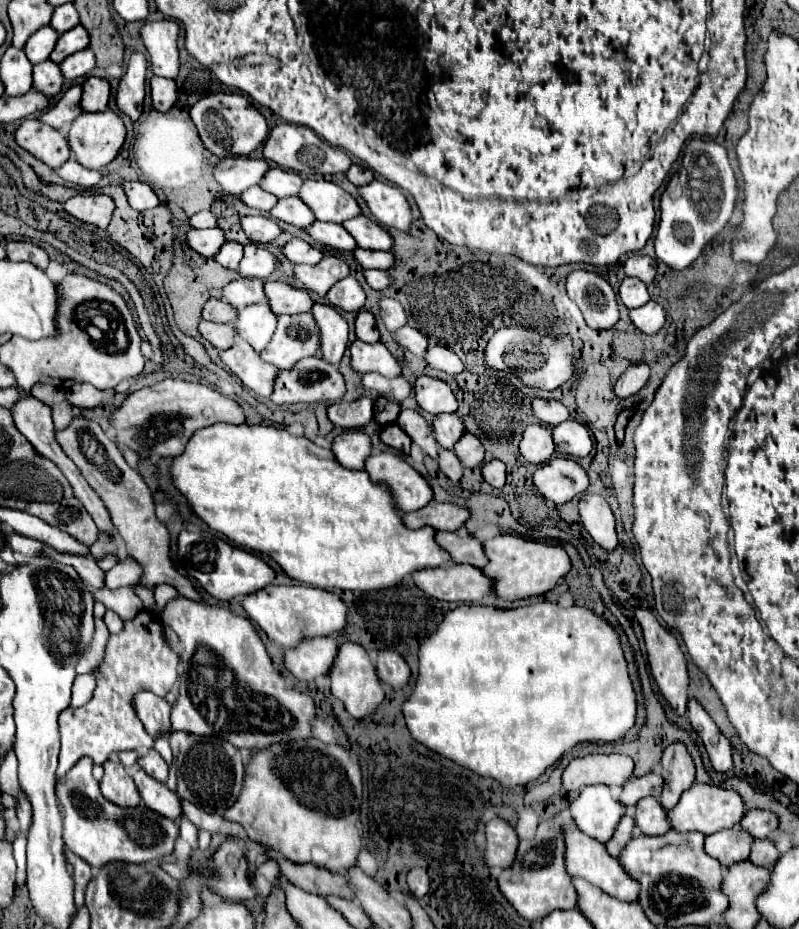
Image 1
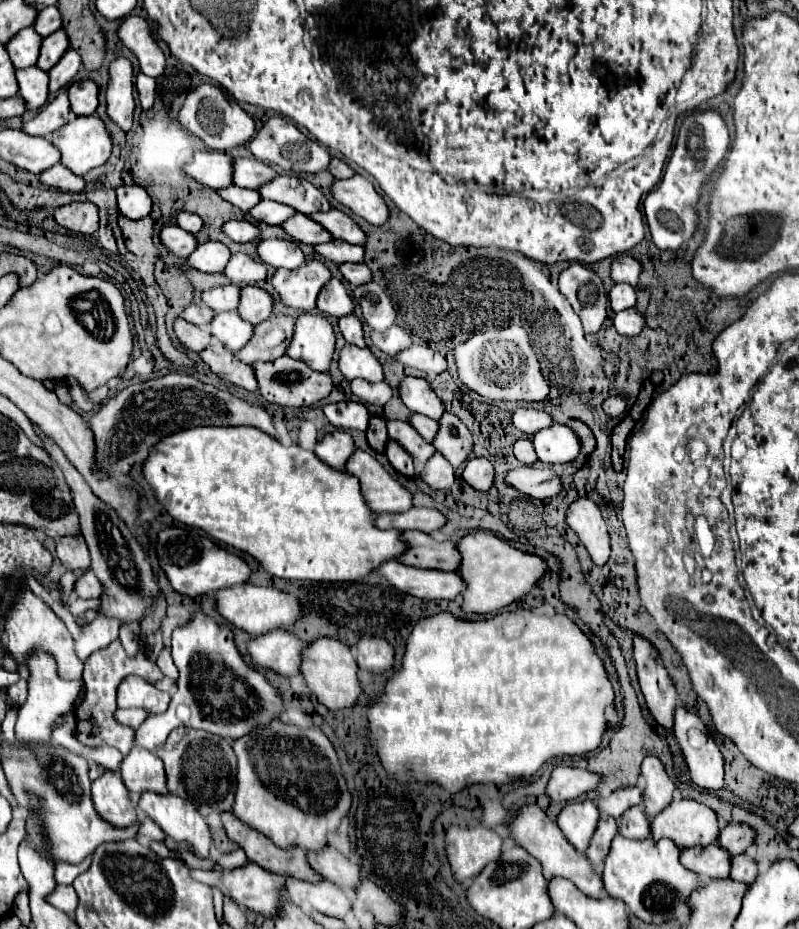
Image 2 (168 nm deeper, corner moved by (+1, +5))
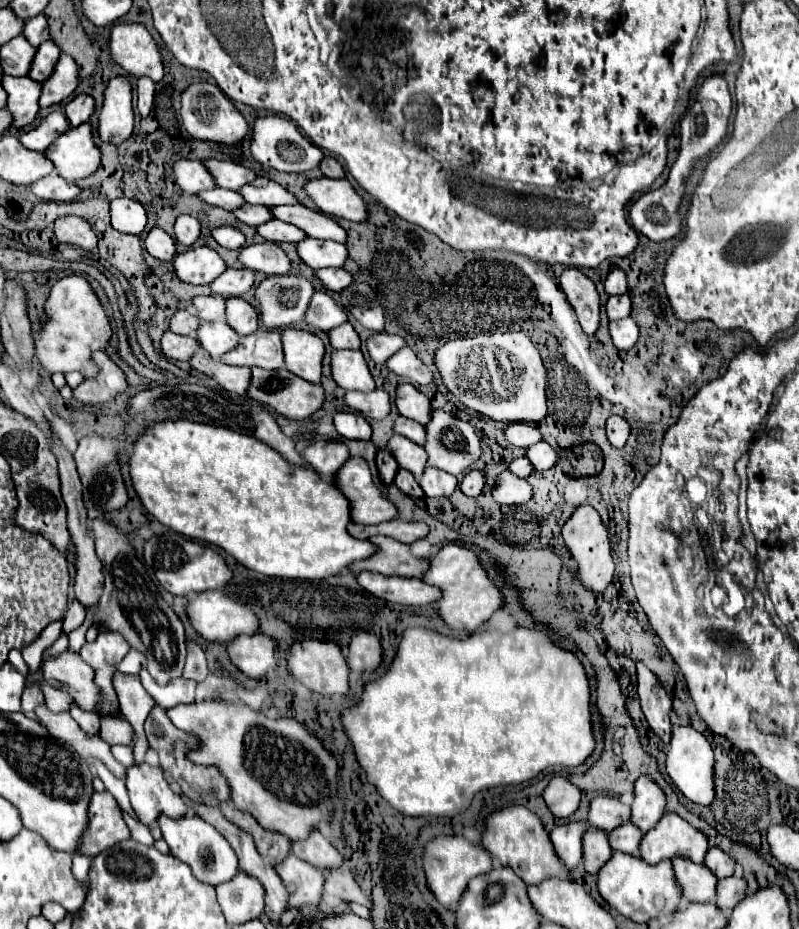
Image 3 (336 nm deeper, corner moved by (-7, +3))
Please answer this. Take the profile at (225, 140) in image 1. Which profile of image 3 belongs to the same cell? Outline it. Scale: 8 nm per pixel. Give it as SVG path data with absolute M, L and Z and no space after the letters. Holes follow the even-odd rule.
M192 83L182 93L182 107L180 107L182 123L186 131L202 141L216 141L224 145L236 145L248 135L248 123L232 105L232 101L214 85L214 83Z

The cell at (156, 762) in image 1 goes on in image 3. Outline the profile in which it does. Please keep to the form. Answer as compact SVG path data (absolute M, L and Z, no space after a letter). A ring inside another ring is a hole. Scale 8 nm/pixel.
M146 763L130 767L126 775L126 789L138 821L146 827L150 827L160 815L180 819L188 811L182 797L172 791L160 767L150 767Z

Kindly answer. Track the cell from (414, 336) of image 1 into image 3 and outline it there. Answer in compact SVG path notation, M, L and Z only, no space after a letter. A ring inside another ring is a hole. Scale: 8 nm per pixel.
M374 333L366 339L366 349L368 349L368 355L374 363L386 363L388 357L392 357L404 345L406 343L402 337L388 335L388 333Z

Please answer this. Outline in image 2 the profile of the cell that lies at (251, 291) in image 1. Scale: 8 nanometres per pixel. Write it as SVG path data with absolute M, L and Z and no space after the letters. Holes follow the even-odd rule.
M232 283L216 287L216 289L202 293L202 303L208 305L210 309L214 309L216 313L218 311L232 311L238 307L238 291L240 291L240 287L232 285Z

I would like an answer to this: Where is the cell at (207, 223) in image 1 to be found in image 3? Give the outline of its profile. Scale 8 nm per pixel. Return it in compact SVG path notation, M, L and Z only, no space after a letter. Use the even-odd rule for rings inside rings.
M180 215L176 219L176 223L174 223L174 237L176 237L176 241L180 245L186 245L186 247L194 245L196 239L198 239L198 235L200 235L200 223L198 223L198 219L194 219L190 215Z

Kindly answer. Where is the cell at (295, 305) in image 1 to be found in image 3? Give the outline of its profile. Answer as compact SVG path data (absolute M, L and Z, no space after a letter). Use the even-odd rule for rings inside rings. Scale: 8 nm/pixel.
M240 297L226 299L226 323L240 335L250 335L258 329L256 309Z

